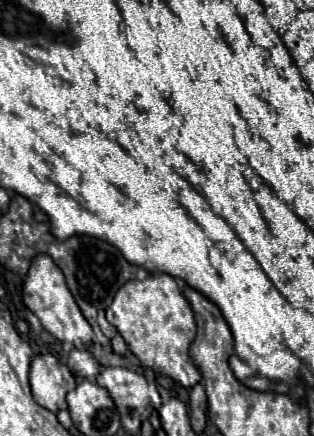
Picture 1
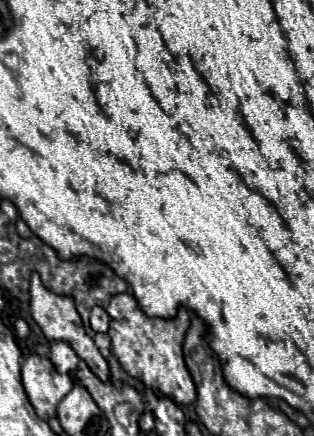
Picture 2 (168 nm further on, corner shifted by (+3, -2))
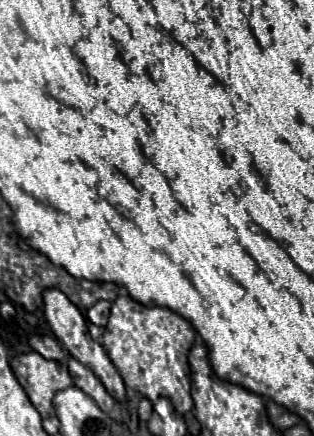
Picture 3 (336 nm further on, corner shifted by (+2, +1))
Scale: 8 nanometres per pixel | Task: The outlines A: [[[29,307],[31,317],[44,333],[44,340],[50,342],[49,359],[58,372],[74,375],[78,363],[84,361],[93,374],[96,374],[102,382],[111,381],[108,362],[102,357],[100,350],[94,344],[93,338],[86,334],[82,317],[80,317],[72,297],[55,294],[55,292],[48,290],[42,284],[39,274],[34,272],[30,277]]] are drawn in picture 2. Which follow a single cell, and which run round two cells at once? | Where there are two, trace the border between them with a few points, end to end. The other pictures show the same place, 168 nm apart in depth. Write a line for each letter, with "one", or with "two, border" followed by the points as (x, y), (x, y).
A: two, border (50, 342), (57, 339), (65, 341), (80, 361)

